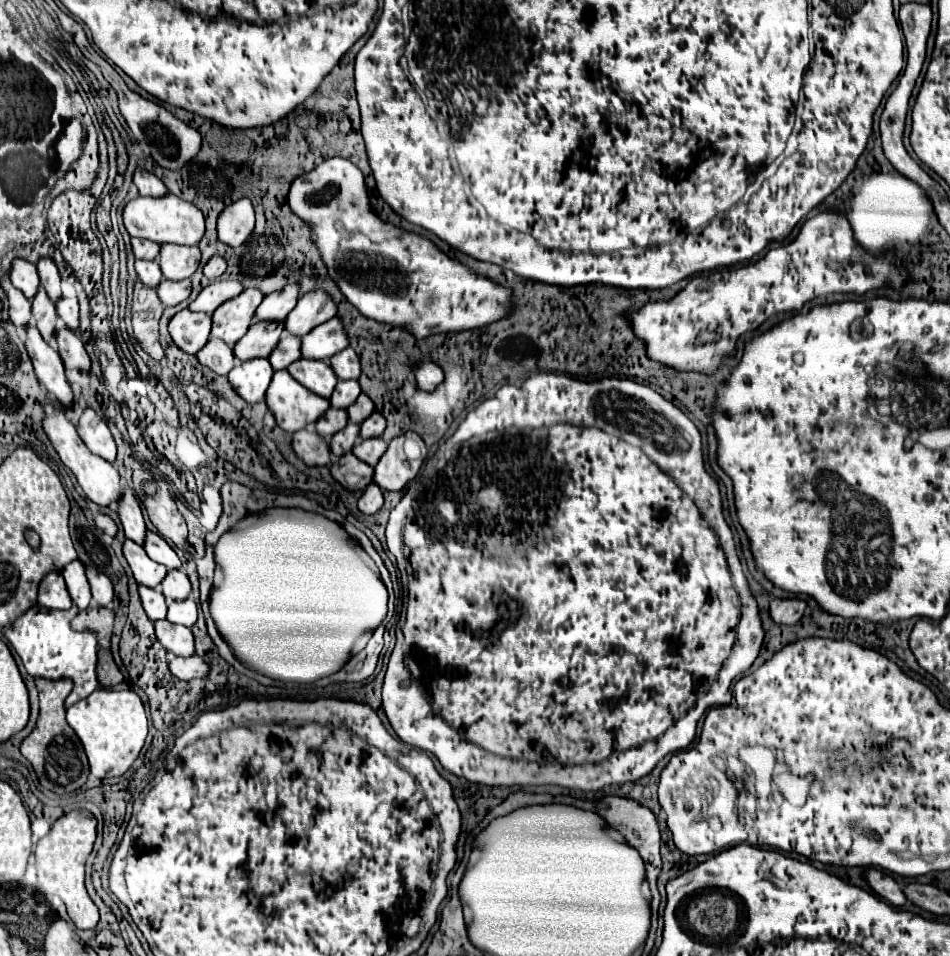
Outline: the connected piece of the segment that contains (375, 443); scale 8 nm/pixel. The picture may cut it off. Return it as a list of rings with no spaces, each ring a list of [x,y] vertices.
[[[366,438],[366,440],[358,440],[352,452],[360,460],[364,460],[366,464],[376,466],[378,460],[380,460],[380,456],[386,452],[386,448],[388,448],[388,444],[382,442],[382,438]]]

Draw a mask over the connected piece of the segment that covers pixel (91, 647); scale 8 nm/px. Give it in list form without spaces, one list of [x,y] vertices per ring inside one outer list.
[[[32,606],[12,628],[4,628],[4,636],[20,656],[26,672],[30,676],[42,676],[50,680],[70,678],[74,688],[66,698],[66,708],[78,700],[90,696],[98,688],[96,680],[96,638],[92,632],[76,632],[70,628],[70,620],[78,614],[78,608],[70,610],[46,610],[44,606]]]

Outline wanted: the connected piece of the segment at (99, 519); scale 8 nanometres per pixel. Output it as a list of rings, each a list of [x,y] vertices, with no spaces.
[[[96,514],[94,522],[96,522],[96,526],[98,526],[98,528],[102,528],[106,534],[116,536],[118,528],[116,528],[116,522],[114,522],[110,516],[106,516],[106,514]]]

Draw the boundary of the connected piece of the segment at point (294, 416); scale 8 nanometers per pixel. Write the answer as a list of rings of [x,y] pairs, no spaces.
[[[278,370],[272,376],[266,404],[274,412],[278,426],[290,434],[310,428],[330,408],[326,398],[298,384],[288,370]]]

